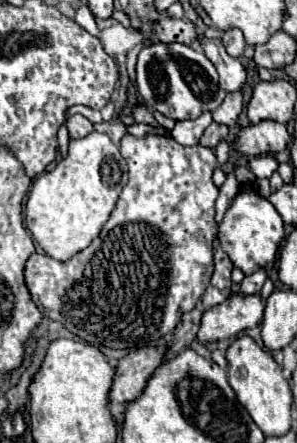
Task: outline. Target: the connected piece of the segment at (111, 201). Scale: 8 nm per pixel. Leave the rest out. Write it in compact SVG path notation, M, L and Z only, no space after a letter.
M92 131L84 139L70 139L68 157L54 171L42 173L32 181L26 201L26 227L46 255L64 263L100 235L126 181L126 161L106 133Z

